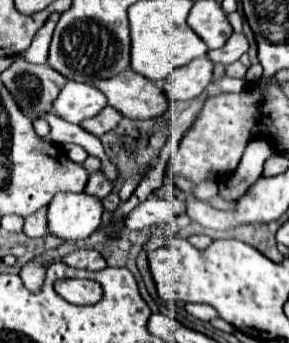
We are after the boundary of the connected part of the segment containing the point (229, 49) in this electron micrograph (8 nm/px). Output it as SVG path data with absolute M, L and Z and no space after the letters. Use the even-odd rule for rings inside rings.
M232 34L222 48L210 50L206 56L208 56L208 60L214 62L214 64L224 64L224 66L228 66L228 64L236 62L246 50L248 50L248 40L246 40L246 36L244 36L244 34Z

